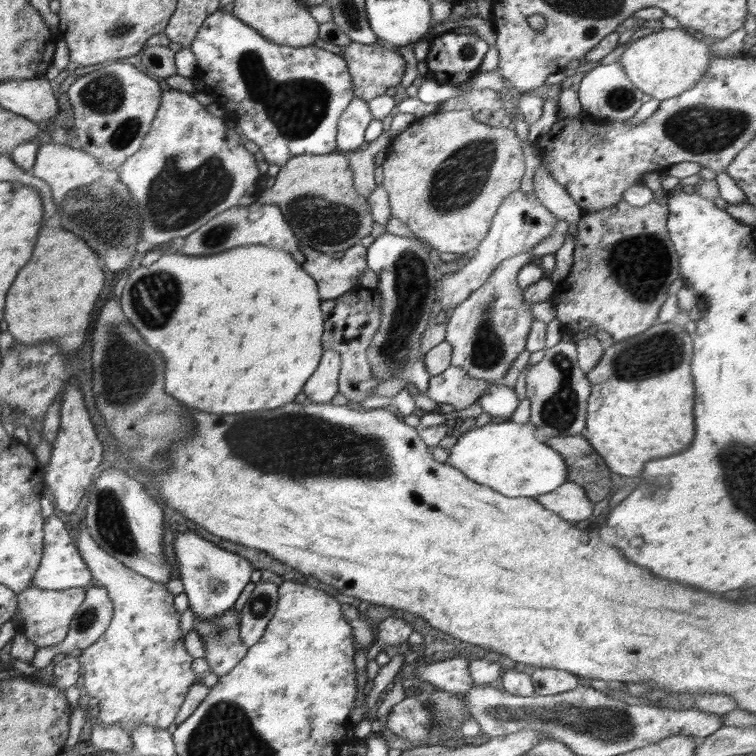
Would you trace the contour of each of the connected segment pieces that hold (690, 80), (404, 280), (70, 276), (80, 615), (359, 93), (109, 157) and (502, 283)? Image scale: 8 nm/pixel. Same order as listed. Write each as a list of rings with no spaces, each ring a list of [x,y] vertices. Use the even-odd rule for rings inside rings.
[[[681,27],[662,29],[635,40],[620,56],[618,63],[624,65],[624,71],[634,86],[663,101],[686,92],[704,76],[715,58],[710,50],[709,40],[690,34]]]
[[[385,231],[367,247],[366,266],[377,274],[377,288],[382,296],[382,318],[366,350],[373,378],[400,377],[424,394],[431,377],[425,372],[421,343],[425,330],[433,322],[436,281],[441,276],[437,261],[428,254],[422,239],[396,236]]]
[[[43,225],[32,258],[18,272],[6,296],[4,320],[8,322],[8,332],[20,344],[58,343],[70,365],[70,357],[81,347],[86,328],[93,322],[92,312],[104,282],[106,278],[98,266],[98,256],[82,240],[61,226]],[[36,290],[40,290],[40,294]]]
[[[92,587],[84,594],[84,602],[72,617],[69,632],[61,643],[53,647],[37,649],[30,665],[24,667],[25,673],[44,669],[55,654],[66,654],[72,650],[84,650],[94,644],[108,628],[114,608],[108,590],[104,587]]]
[[[352,41],[350,44],[341,47],[350,76],[352,76],[352,90],[356,98],[368,102],[376,98],[376,96],[385,94],[388,88],[400,85],[402,76],[406,72],[406,62],[397,50],[379,45],[378,43],[369,45]]]
[[[113,61],[108,65],[93,68],[88,74],[74,81],[67,90],[67,97],[72,105],[74,113],[74,131],[78,145],[85,153],[88,153],[99,161],[102,169],[118,169],[128,157],[140,149],[144,142],[144,136],[148,133],[152,121],[162,101],[162,89],[154,78],[142,74],[136,70],[130,62]]]
[[[532,249],[506,258],[496,266],[481,287],[454,307],[446,323],[445,341],[452,346],[450,366],[464,370],[469,378],[482,379],[488,383],[500,382],[514,360],[524,352],[528,332],[535,318],[531,307],[524,303],[517,276],[530,260]]]

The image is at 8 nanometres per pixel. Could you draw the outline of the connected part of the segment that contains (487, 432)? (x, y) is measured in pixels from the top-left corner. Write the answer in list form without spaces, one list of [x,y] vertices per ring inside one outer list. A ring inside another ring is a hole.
[[[512,420],[481,428],[472,428],[465,434],[458,434],[457,443],[450,448],[446,463],[464,473],[474,482],[488,485],[509,498],[538,496],[553,492],[568,481],[568,467],[564,457],[545,440],[538,440],[531,422],[516,424]]]

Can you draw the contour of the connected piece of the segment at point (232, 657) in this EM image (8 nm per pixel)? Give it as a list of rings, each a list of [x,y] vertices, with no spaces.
[[[232,606],[230,610],[216,616],[214,620],[204,620],[200,622],[198,618],[194,620],[194,628],[192,629],[199,633],[201,640],[204,643],[204,658],[209,664],[210,672],[214,672],[218,677],[227,675],[241,660],[246,656],[248,646],[242,644],[239,636],[240,631],[240,612]]]

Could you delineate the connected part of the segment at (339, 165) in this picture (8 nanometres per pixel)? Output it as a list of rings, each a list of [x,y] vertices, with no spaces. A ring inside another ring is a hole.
[[[338,150],[324,155],[300,155],[280,166],[274,185],[262,192],[258,202],[276,204],[300,243],[331,256],[354,246],[370,235],[374,226],[367,198],[356,192],[347,154]]]

